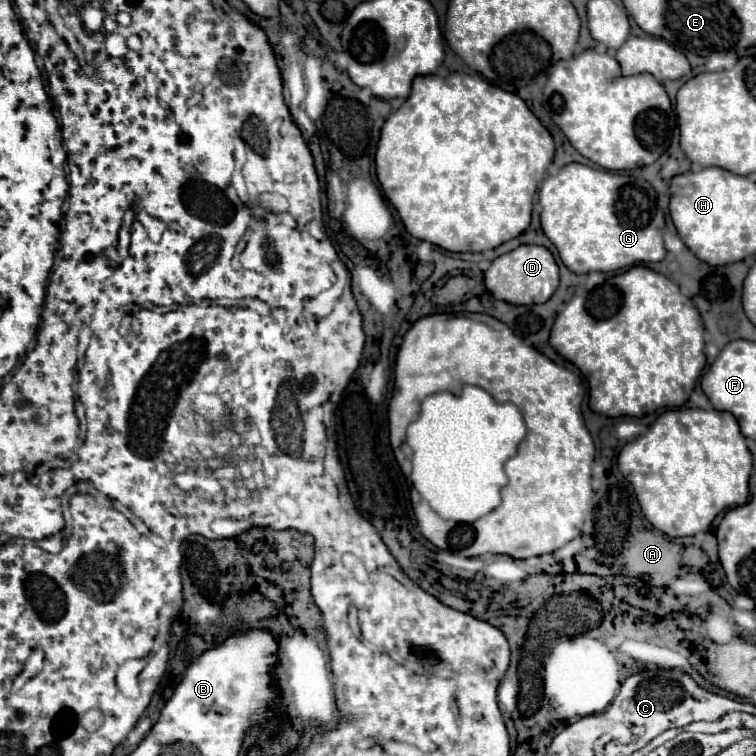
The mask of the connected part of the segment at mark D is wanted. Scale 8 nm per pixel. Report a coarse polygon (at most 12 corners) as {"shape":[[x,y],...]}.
{"shape":[[518,246],[492,262],[484,282],[496,300],[542,304],[558,288],[544,246]]}

